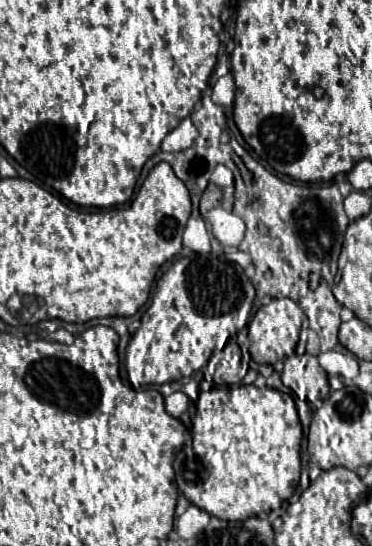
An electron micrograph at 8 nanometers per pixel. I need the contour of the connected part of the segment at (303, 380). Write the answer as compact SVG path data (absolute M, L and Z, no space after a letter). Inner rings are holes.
M293 354L284 361L281 373L282 383L291 389L296 398L313 403L325 399L330 393L330 385L326 372L319 365L318 358L309 354Z

